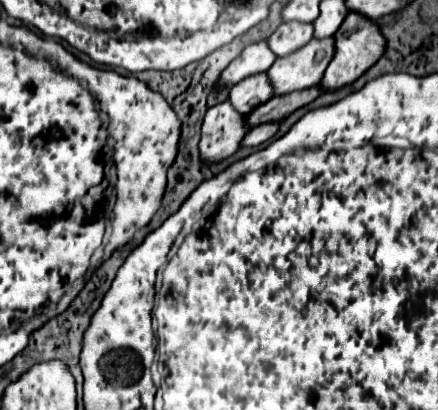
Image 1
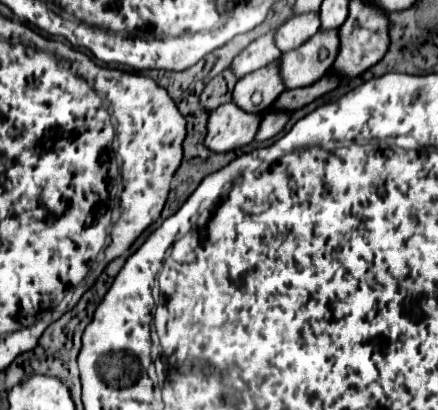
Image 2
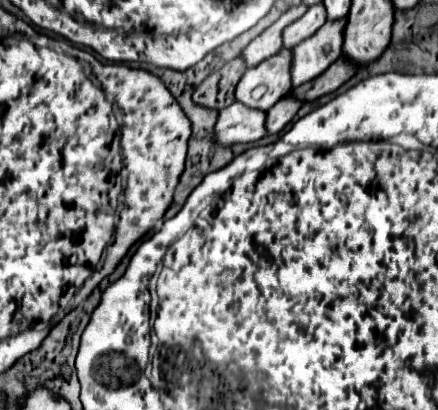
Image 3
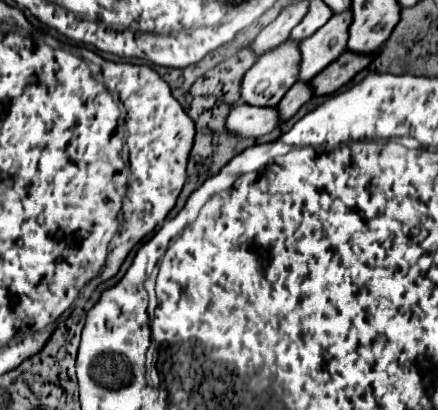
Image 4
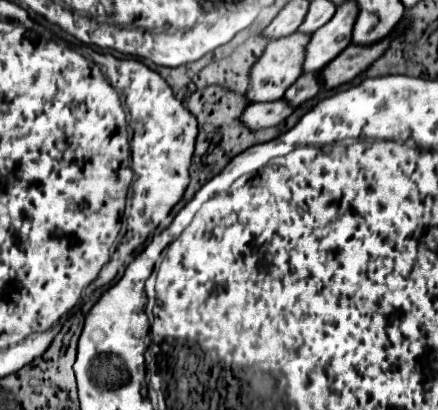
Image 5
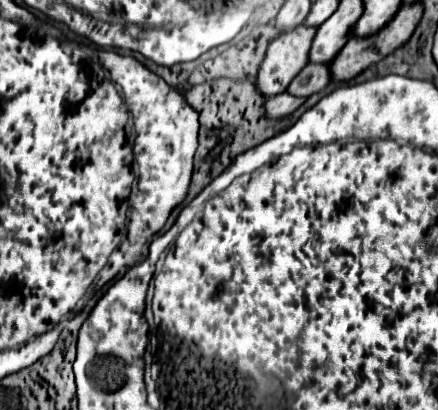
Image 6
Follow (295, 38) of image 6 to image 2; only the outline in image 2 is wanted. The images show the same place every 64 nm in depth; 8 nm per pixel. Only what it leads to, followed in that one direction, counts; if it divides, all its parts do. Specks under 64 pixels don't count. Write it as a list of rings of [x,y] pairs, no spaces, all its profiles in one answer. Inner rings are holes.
[[[272,62],[266,68],[260,68],[240,78],[232,92],[232,102],[244,112],[252,114],[268,108],[276,100],[276,96],[284,92],[284,84],[280,80],[276,64],[278,62]]]

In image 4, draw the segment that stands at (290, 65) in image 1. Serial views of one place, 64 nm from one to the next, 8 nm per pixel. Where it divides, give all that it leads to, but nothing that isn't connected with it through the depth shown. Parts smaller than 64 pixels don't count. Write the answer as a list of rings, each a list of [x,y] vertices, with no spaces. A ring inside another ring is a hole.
[[[346,10],[344,14],[332,16],[320,30],[300,42],[300,82],[310,82],[320,70],[332,64],[346,50],[350,22],[352,12]]]

